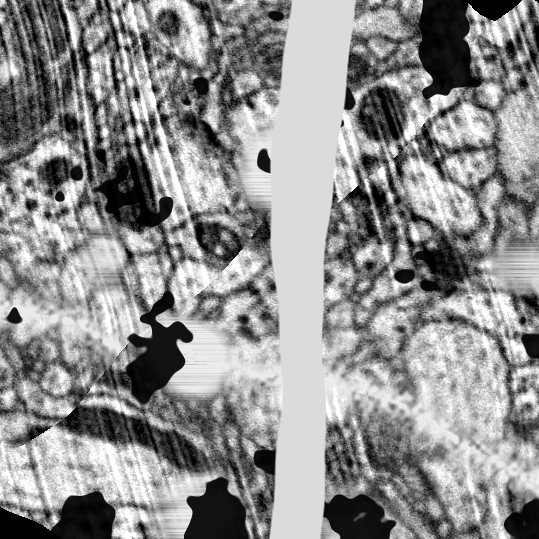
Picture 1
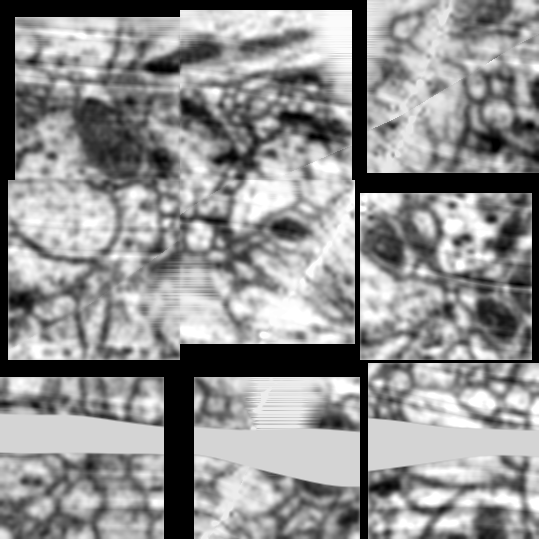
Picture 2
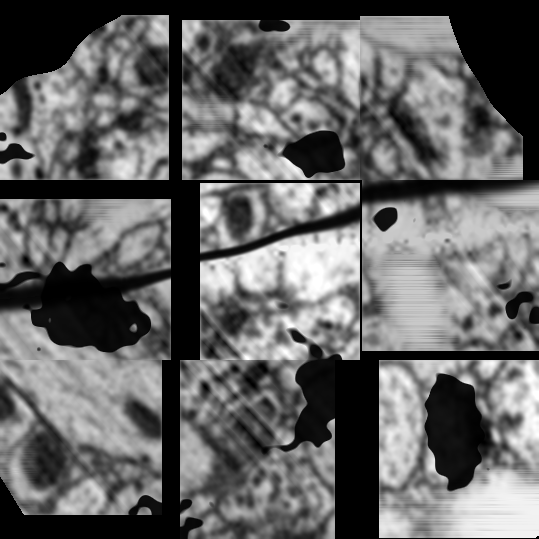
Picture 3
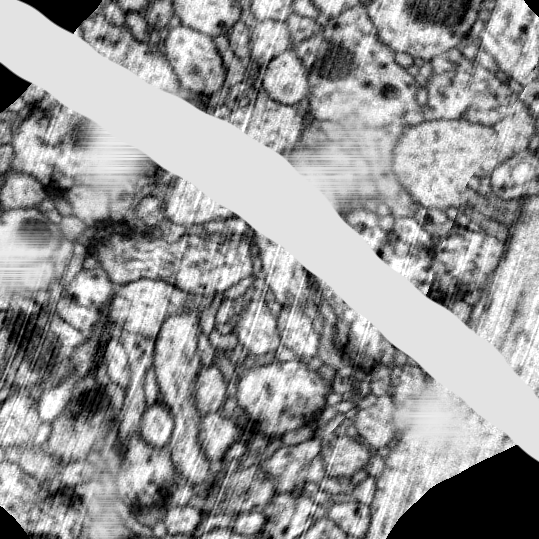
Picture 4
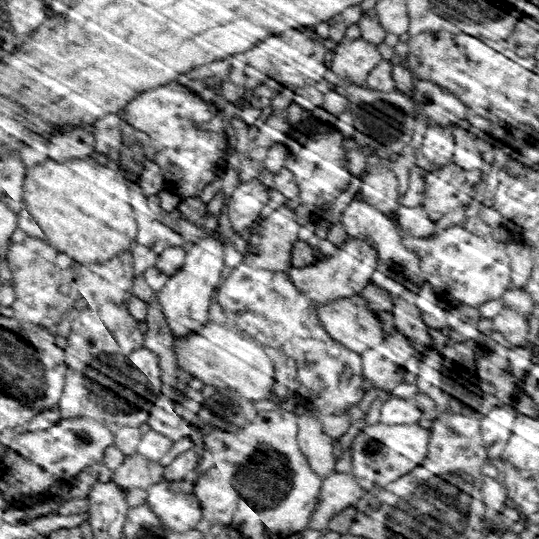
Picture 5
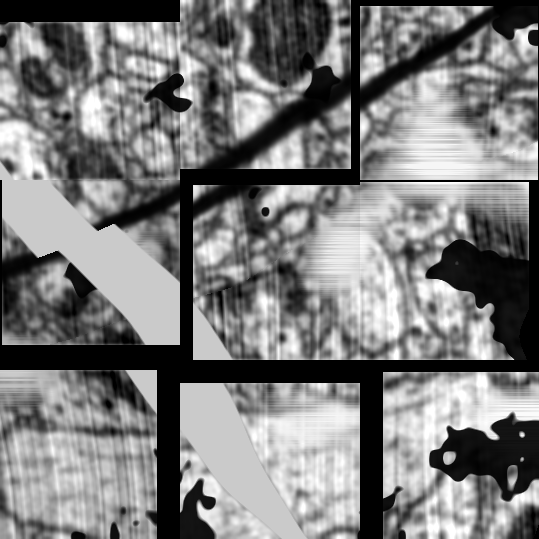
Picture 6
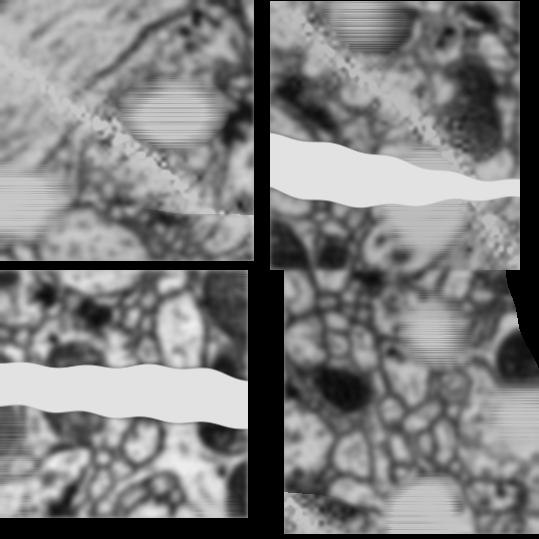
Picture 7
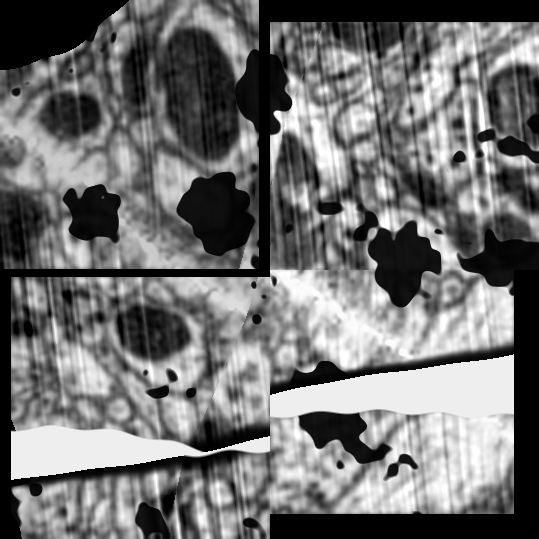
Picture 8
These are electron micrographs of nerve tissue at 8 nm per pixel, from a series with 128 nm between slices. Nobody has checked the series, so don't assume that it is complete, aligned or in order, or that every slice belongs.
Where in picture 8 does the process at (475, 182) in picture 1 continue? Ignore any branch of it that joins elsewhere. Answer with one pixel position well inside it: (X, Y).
(354, 121)

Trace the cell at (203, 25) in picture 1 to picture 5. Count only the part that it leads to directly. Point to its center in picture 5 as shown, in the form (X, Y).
(381, 454)

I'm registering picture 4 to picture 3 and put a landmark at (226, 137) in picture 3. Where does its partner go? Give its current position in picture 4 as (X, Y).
(123, 367)

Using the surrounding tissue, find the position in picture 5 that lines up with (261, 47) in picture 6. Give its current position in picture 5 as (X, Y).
(280, 452)

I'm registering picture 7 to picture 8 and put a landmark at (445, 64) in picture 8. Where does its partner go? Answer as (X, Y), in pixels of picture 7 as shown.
(45, 484)

